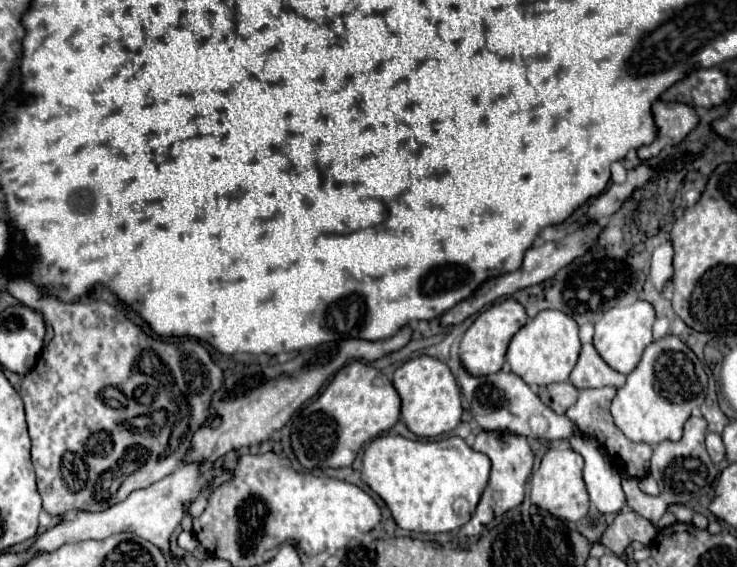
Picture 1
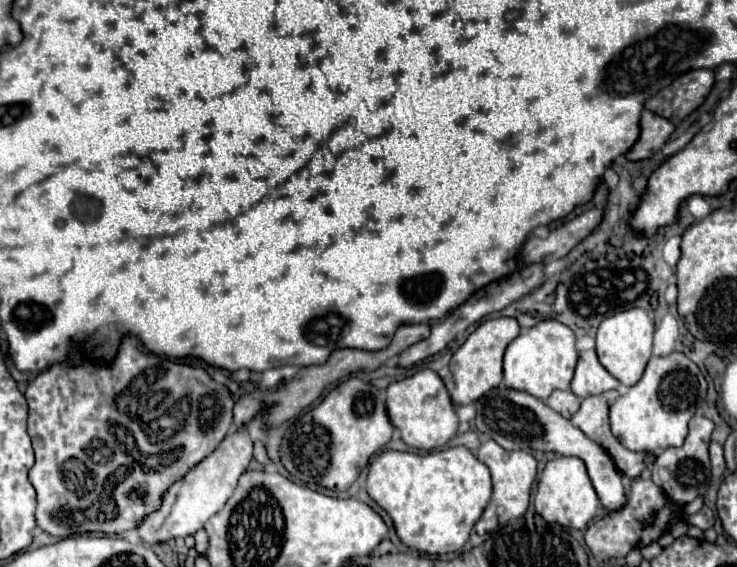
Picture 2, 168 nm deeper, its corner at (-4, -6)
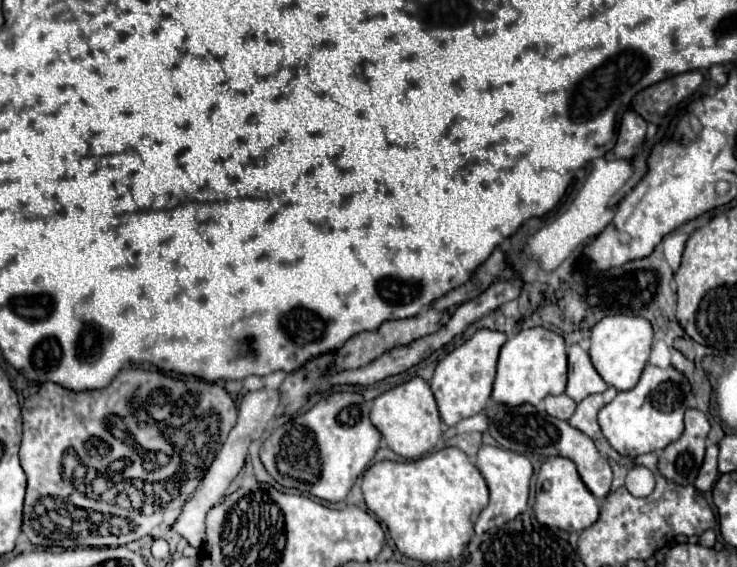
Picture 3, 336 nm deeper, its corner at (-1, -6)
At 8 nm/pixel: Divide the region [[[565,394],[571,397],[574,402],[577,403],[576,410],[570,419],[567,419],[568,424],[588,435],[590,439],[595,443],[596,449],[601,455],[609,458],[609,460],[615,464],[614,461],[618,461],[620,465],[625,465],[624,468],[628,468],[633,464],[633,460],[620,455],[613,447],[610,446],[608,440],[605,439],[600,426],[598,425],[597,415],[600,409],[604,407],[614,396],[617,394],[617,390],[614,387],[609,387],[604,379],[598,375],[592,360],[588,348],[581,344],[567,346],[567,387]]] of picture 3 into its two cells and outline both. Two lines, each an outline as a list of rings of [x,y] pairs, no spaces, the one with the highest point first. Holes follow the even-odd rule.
[[[581,344],[567,346],[567,387],[565,394],[577,404],[588,395],[605,392],[608,384],[598,375],[588,348]]]
[[[609,387],[605,392],[588,395],[580,403],[577,404],[576,410],[570,419],[567,419],[568,424],[588,435],[590,439],[595,443],[596,449],[601,455],[609,458],[609,460],[615,464],[614,461],[618,461],[620,465],[625,465],[624,468],[628,468],[633,464],[633,460],[620,455],[613,447],[610,446],[608,440],[605,439],[600,426],[598,425],[597,415],[600,409],[604,407],[614,396],[616,396],[617,390],[614,387]]]

